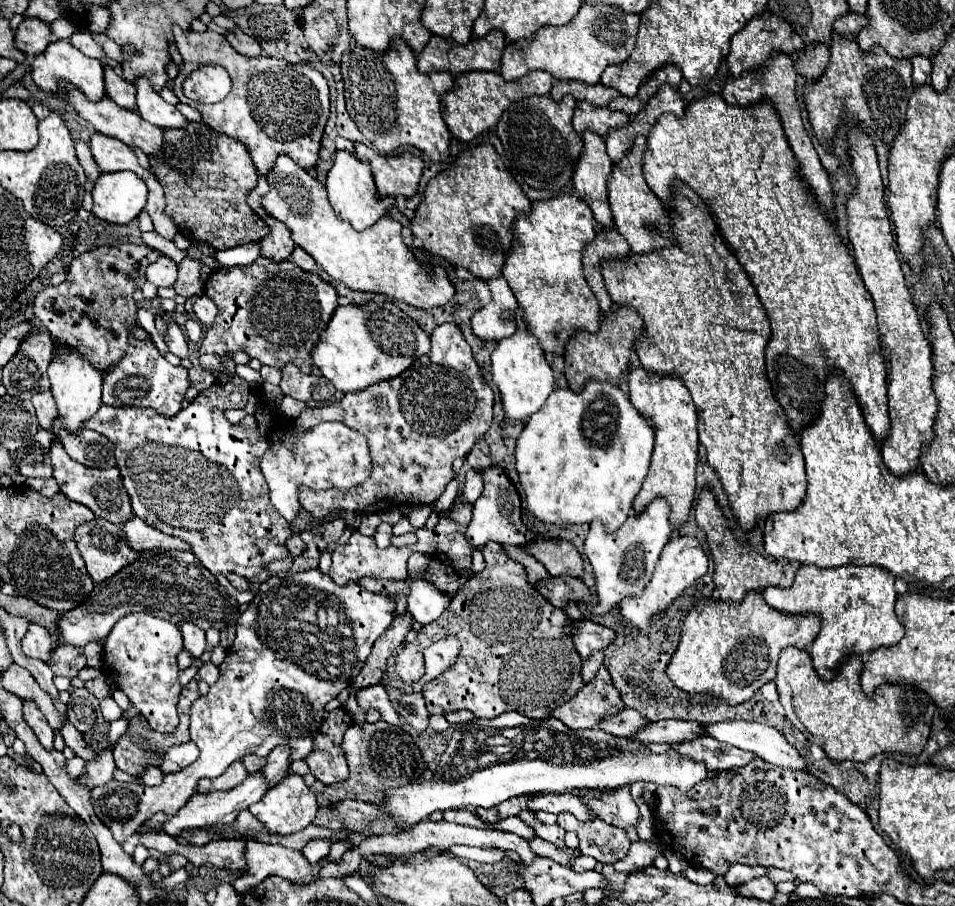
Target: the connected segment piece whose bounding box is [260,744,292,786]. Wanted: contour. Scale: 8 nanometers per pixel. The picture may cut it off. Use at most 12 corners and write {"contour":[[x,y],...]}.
{"contour":[[276,746],[260,770],[268,786],[288,774],[290,746]]}

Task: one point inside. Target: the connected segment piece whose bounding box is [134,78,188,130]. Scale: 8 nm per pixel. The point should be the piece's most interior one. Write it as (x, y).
(151, 107)

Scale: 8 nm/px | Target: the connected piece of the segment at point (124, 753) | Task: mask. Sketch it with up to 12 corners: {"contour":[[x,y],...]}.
{"contour":[[190,702],[174,734],[154,732],[144,716],[130,722],[114,744],[116,766],[140,774],[144,766],[160,766],[164,752],[190,740]]}

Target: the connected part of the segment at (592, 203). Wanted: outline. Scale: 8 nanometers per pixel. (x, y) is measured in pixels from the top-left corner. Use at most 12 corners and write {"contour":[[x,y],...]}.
{"contour":[[588,130],[572,182],[600,226],[612,226],[604,140]]}

